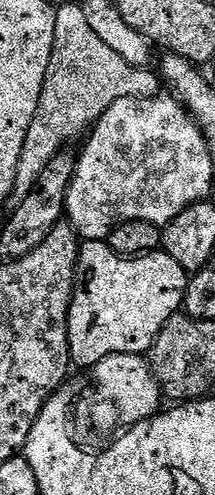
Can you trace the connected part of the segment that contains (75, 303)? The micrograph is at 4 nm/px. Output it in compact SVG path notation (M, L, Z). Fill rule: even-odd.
M85 240L80 243L77 268L69 296L67 331L69 357L86 368L97 365L111 353L144 355L161 333L162 326L170 321L173 309L179 306L179 291L186 285L187 271L169 254L150 252L140 256L116 254L105 240Z

